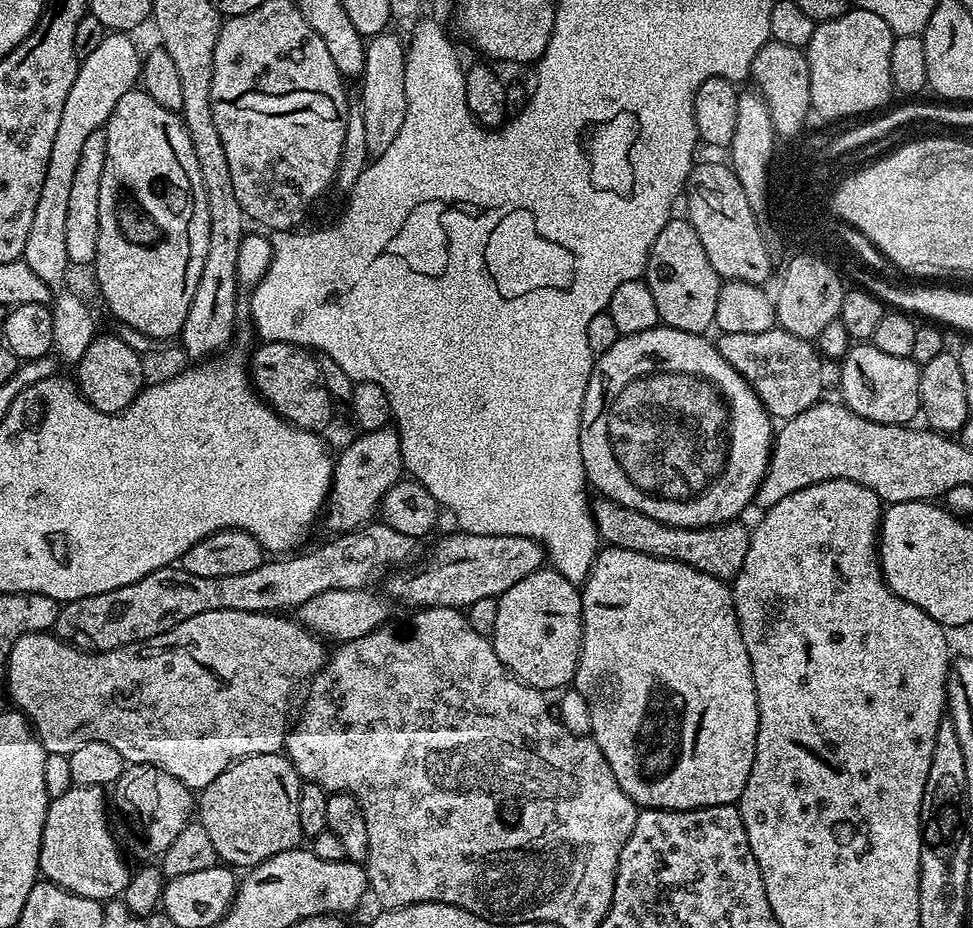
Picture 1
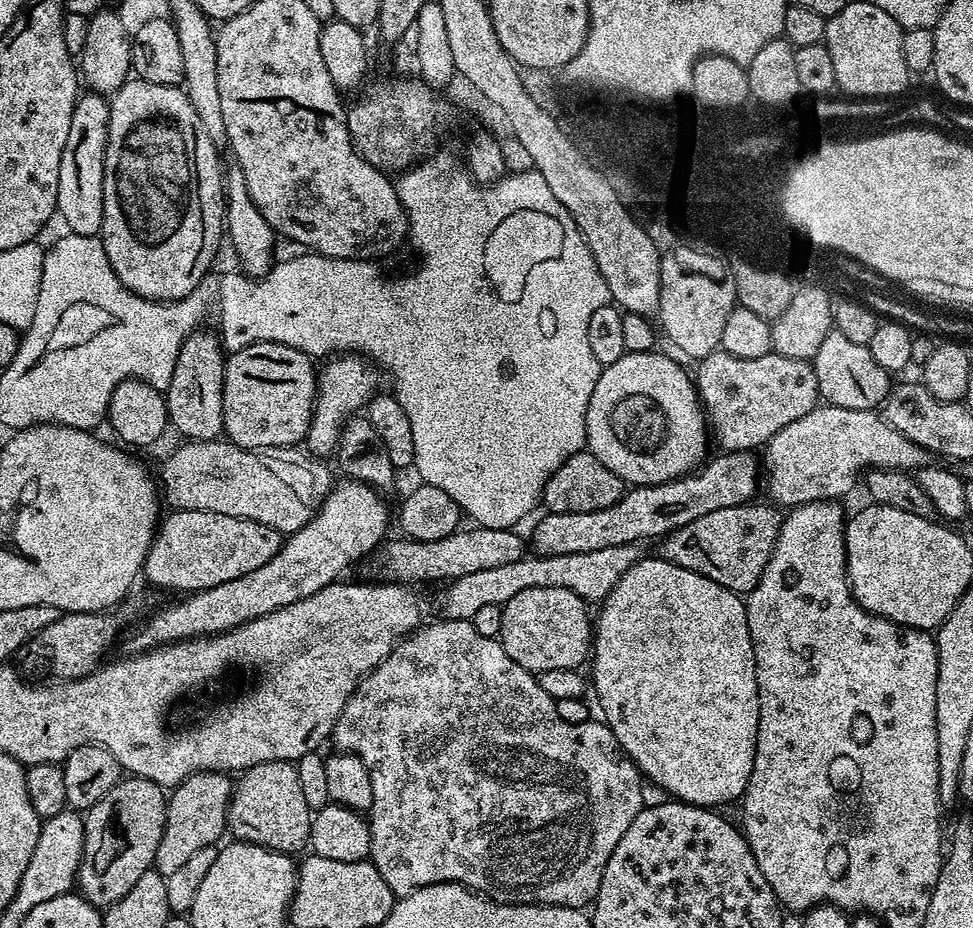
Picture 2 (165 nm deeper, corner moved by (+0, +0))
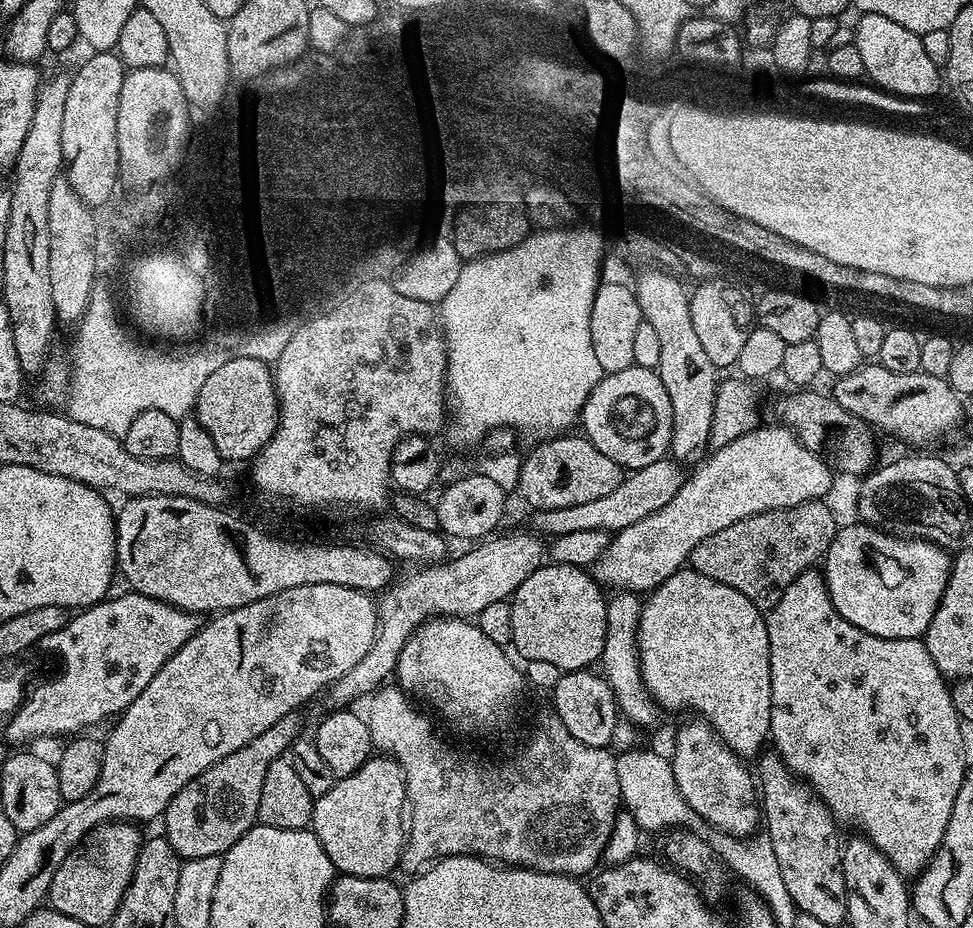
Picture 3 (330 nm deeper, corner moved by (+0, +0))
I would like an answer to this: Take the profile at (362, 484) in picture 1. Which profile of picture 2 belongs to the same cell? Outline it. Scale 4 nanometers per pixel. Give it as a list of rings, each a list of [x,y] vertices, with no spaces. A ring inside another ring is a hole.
[[[342,480],[322,502],[316,517],[306,522],[302,530],[291,533],[281,543],[278,554],[266,562],[266,566],[258,566],[258,570],[250,570],[250,574],[242,574],[242,578],[234,578],[234,582],[222,582],[222,586],[185,595],[169,608],[158,609],[133,634],[131,651],[143,652],[176,640],[229,632],[231,628],[242,626],[254,618],[282,610],[282,606],[290,606],[302,598],[318,594],[318,590],[337,583],[341,579],[340,574],[351,564],[358,563],[372,551],[373,555],[389,535],[388,504],[384,501],[387,499],[360,480]]]

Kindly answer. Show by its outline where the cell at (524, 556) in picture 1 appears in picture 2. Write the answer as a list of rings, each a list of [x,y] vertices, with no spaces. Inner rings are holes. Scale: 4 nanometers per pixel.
[[[752,452],[719,455],[713,455],[702,467],[677,480],[629,487],[624,497],[606,510],[544,514],[532,532],[532,540],[530,536],[531,551],[537,556],[590,554],[590,550],[606,550],[606,546],[655,541],[686,526],[686,522],[694,522],[694,518],[702,518],[702,514],[710,514],[710,510],[749,503],[755,497],[752,495],[756,487],[762,484],[761,461],[755,460]]]

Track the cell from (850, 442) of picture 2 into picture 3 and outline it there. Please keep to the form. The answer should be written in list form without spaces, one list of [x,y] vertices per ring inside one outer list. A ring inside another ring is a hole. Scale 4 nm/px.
[[[758,426],[742,438],[734,438],[726,446],[715,449],[712,457],[685,479],[684,485],[654,514],[646,514],[642,522],[626,526],[609,539],[598,563],[591,565],[597,584],[648,594],[670,574],[689,563],[694,546],[742,518],[802,502],[824,500],[832,488],[833,469],[823,456],[814,454],[789,428]]]

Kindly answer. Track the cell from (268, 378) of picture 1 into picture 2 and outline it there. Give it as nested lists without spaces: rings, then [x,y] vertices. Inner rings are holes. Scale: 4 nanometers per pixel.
[[[258,342],[231,353],[224,362],[222,382],[223,435],[239,448],[291,448],[308,435],[312,411],[316,405],[318,368],[313,357],[294,346],[278,342]]]

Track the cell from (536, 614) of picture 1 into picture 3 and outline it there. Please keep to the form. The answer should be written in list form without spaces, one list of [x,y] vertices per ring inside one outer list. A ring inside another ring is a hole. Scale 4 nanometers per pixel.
[[[541,563],[510,597],[514,618],[511,647],[517,648],[524,655],[525,661],[551,662],[560,668],[561,673],[591,669],[591,664],[596,664],[601,659],[607,636],[609,601],[600,592],[603,592],[601,585],[597,584],[595,577],[583,568],[575,568],[569,564]]]

